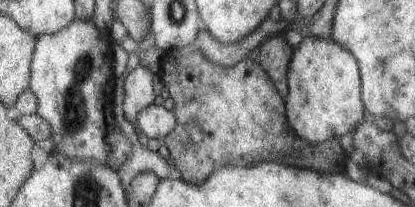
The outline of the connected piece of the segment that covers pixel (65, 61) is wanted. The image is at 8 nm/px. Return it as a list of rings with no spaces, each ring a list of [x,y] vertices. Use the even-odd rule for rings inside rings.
[[[75,21],[69,28],[62,32],[38,37],[38,47],[34,55],[33,71],[31,72],[31,91],[38,99],[36,111],[44,120],[49,122],[53,140],[52,152],[59,156],[65,156],[69,160],[89,160],[100,166],[113,167],[118,171],[119,167],[129,155],[131,155],[131,143],[125,139],[113,119],[113,89],[115,85],[107,85],[109,79],[113,79],[111,71],[111,56],[113,43],[109,36],[103,35],[93,22]],[[119,143],[119,154],[116,164],[113,166],[113,151]]]

